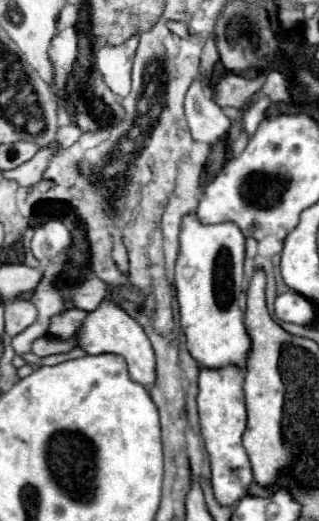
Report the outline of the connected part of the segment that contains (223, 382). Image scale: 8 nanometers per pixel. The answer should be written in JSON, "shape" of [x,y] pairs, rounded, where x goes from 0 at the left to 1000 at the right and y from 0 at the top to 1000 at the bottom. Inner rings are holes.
{"shape":[[[712,701],[693,708],[630,704],[618,777],[630,835],[661,885],[661,927],[674,958],[699,969],[737,969],[774,950],[774,935],[793,923],[787,889],[755,850],[774,816],[774,789],[762,766],[762,708],[737,701]]]}

